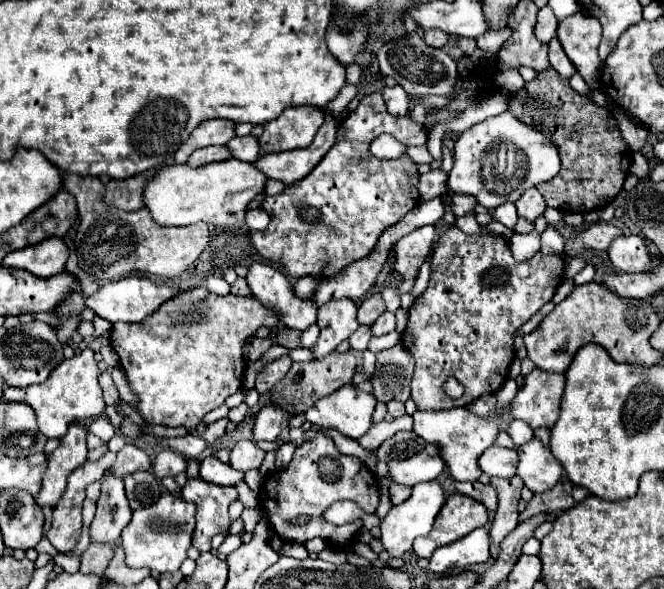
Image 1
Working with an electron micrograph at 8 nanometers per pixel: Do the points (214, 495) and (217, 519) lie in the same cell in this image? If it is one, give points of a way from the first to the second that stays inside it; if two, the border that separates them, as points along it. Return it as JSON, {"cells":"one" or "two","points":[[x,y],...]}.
{"cells":"one","points":[[222,499]]}

